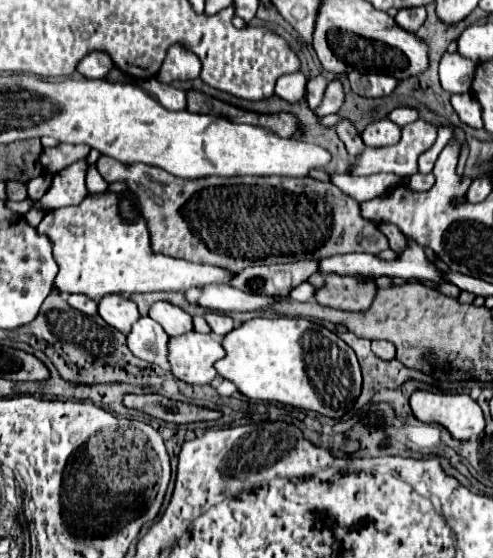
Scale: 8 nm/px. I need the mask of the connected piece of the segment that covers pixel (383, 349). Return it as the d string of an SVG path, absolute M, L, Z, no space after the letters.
M376 340L372 342L372 352L382 358L382 360L394 360L396 358L396 348L392 342L386 342L386 340Z

